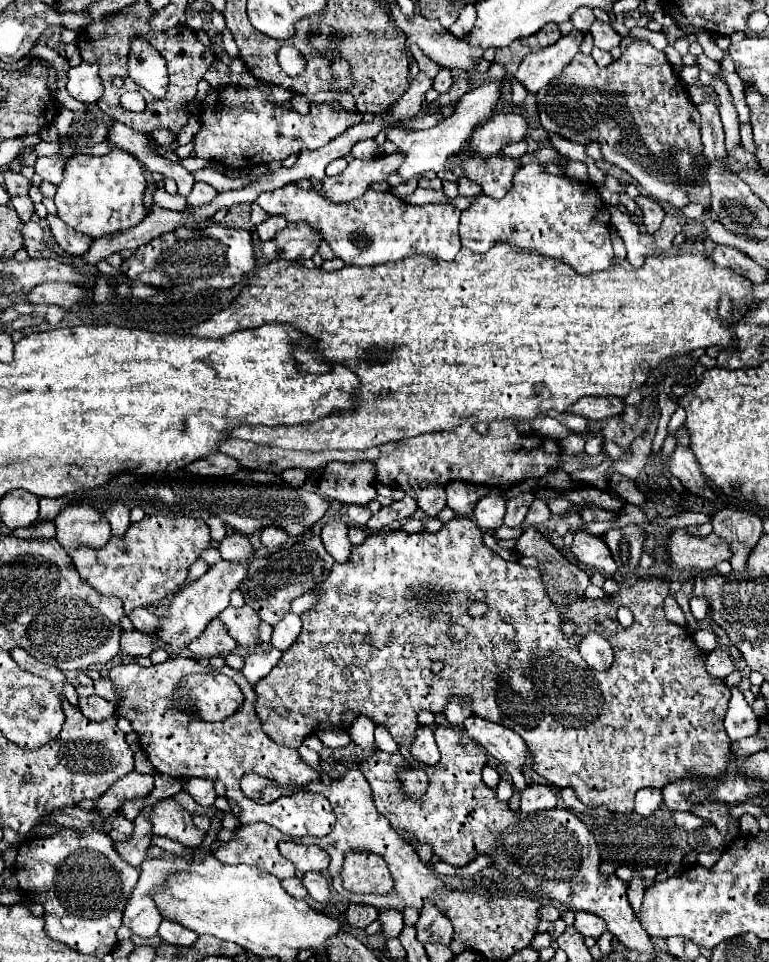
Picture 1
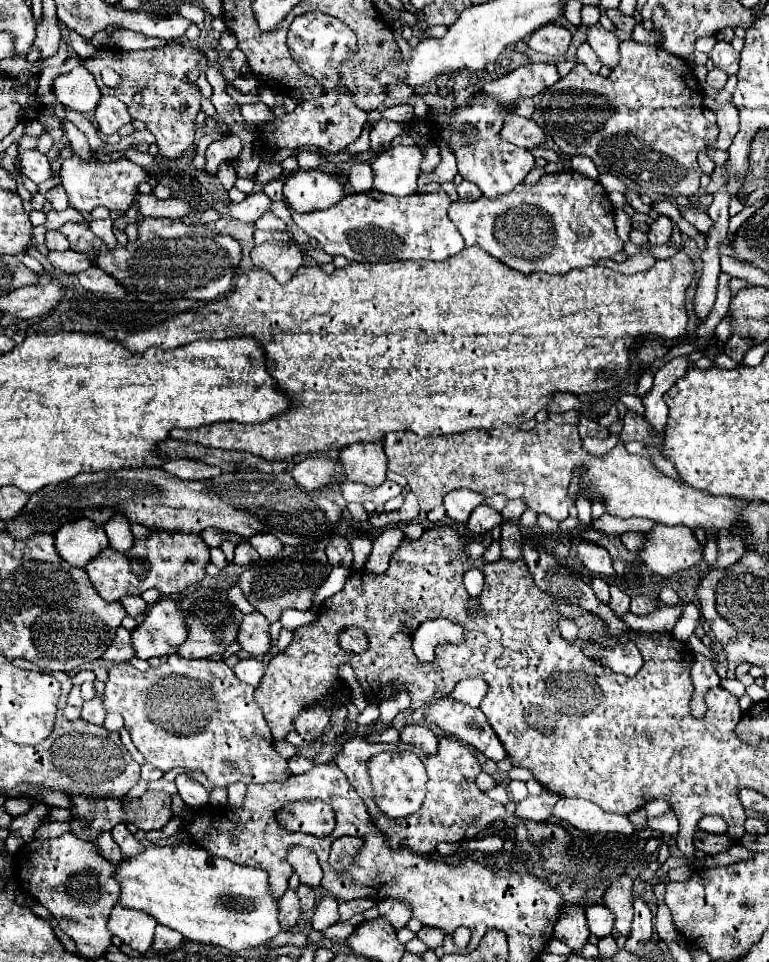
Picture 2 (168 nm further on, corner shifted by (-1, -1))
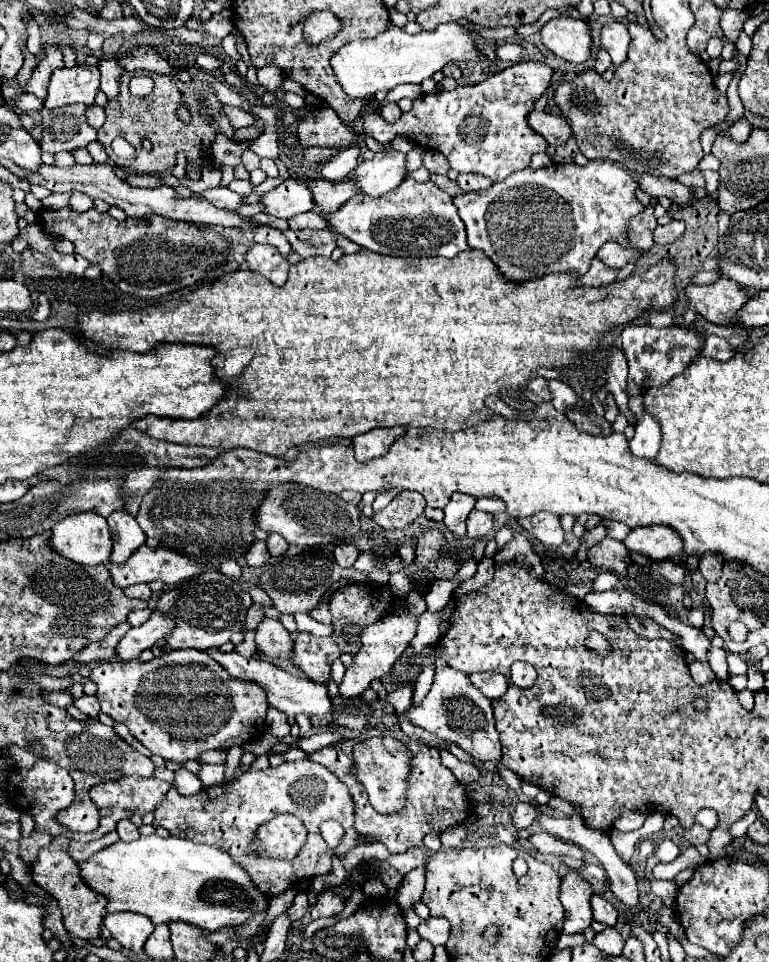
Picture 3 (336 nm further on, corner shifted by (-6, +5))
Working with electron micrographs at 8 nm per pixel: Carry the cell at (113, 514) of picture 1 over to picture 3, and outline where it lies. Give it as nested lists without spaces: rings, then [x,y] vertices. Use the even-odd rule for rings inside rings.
[[[127,511],[111,513],[107,517],[107,523],[113,537],[111,561],[125,563],[125,559],[129,559],[129,555],[133,555],[145,543],[145,533],[141,531],[137,519]]]

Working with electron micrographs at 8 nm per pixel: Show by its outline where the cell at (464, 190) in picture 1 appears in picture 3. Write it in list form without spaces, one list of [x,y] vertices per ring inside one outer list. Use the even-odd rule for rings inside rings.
[[[467,173],[467,175],[459,175],[457,177],[457,183],[463,191],[483,191],[483,189],[489,189],[491,183],[489,179],[485,179],[483,175],[477,175],[477,173]]]

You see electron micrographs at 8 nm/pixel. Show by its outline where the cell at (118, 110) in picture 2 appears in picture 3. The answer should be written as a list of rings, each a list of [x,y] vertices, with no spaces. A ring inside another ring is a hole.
[[[101,59],[99,71],[101,71],[101,91],[111,101],[119,95],[119,79],[121,79],[123,67],[115,59]]]

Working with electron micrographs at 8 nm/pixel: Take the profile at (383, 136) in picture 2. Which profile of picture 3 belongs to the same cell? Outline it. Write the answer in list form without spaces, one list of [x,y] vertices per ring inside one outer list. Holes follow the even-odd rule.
[[[389,103],[381,109],[381,117],[387,121],[387,123],[395,123],[399,117],[401,117],[401,109],[397,107],[397,103]]]

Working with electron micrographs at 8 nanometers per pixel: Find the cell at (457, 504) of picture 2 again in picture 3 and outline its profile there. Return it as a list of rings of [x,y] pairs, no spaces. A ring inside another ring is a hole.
[[[453,493],[453,495],[451,495],[451,501],[449,501],[447,507],[443,509],[443,511],[445,511],[443,523],[445,523],[457,537],[463,537],[463,535],[465,535],[465,519],[467,519],[467,515],[473,511],[475,501],[477,501],[475,497],[469,497],[469,495],[463,495],[463,493]]]

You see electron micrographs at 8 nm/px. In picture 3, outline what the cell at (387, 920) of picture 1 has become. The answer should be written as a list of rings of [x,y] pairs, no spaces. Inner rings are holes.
[[[413,869],[403,877],[403,881],[399,883],[397,891],[391,897],[403,911],[411,911],[413,905],[421,901],[423,885],[425,885],[425,869]]]

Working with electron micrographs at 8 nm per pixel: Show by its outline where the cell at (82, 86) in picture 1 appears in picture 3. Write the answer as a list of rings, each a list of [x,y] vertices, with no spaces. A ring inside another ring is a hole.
[[[75,65],[61,67],[53,71],[49,81],[49,95],[45,99],[45,109],[55,109],[71,103],[93,105],[99,93],[99,69],[95,65]]]

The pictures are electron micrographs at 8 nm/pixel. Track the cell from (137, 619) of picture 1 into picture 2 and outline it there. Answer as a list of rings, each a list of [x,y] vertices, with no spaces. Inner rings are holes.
[[[136,595],[136,597],[122,597],[120,603],[128,611],[128,615],[134,617],[134,619],[138,619],[146,611],[146,603],[144,603],[144,599],[140,595]]]

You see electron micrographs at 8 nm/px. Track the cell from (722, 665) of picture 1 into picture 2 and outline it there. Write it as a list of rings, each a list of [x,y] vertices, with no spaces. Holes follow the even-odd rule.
[[[696,655],[692,669],[690,669],[690,677],[692,677],[692,685],[694,685],[694,697],[692,697],[692,715],[694,717],[704,717],[706,713],[706,705],[704,705],[704,693],[712,687],[720,685],[720,677],[714,671],[714,663],[704,657],[704,655]]]

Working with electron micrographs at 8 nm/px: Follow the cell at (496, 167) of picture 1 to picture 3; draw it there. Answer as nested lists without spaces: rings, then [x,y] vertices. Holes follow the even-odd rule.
[[[537,61],[517,63],[481,81],[479,85],[465,85],[465,87],[457,87],[455,91],[437,91],[433,95],[421,95],[413,101],[413,109],[409,113],[403,113],[397,123],[389,125],[381,119],[381,115],[369,113],[365,115],[363,131],[379,143],[391,143],[395,137],[407,137],[417,145],[443,153],[455,171],[479,173],[489,177],[493,183],[499,183],[507,179],[511,173],[529,167],[533,155],[547,151],[545,139],[541,139],[541,135],[537,135],[533,129],[527,127],[525,115],[533,111],[533,103],[547,91],[547,87],[551,85],[551,77],[553,77],[553,69],[545,63],[537,63]]]

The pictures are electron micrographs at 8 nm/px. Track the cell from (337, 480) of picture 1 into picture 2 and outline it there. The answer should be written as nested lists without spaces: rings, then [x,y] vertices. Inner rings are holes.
[[[352,443],[340,451],[340,461],[346,469],[348,481],[378,487],[386,479],[384,443]]]

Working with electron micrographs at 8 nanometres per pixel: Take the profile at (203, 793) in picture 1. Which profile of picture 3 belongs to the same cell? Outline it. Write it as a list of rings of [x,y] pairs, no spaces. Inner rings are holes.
[[[177,769],[175,771],[175,781],[173,787],[177,787],[177,791],[181,791],[181,795],[195,795],[203,789],[203,783],[199,781],[197,775],[193,775],[187,769]]]

